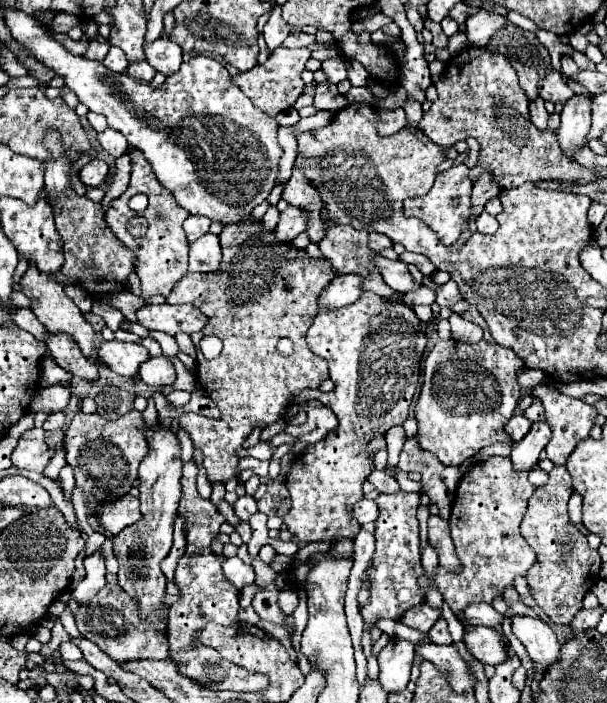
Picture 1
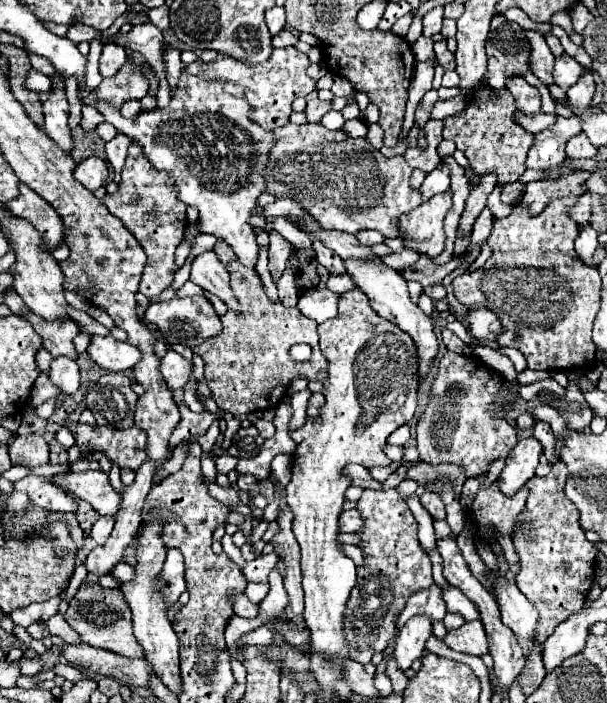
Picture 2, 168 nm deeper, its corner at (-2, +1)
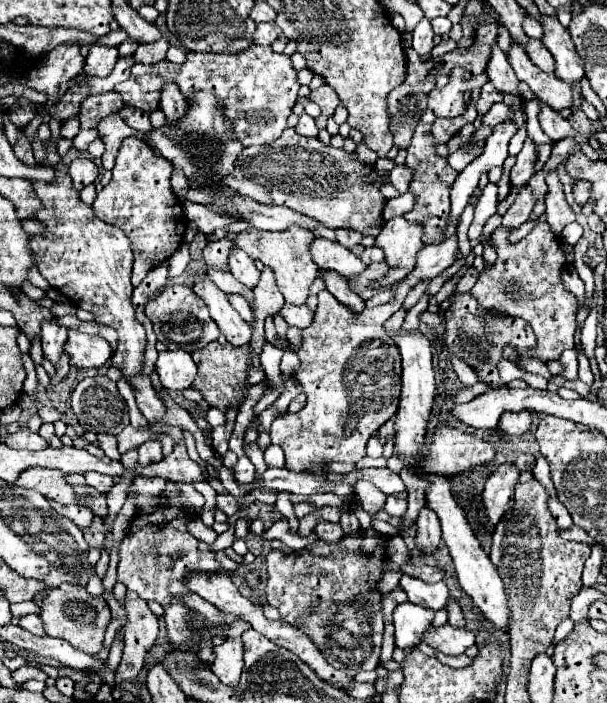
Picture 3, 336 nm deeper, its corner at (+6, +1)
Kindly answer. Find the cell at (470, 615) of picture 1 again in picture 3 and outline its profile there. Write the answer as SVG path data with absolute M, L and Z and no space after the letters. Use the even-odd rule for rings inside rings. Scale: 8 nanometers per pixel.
M403 574L399 585L406 592L408 600L412 603L427 609L433 609L433 611L439 611L439 609L447 607L449 589L447 589L447 585L443 581L429 585L425 581L421 581L421 579L415 579L415 577Z

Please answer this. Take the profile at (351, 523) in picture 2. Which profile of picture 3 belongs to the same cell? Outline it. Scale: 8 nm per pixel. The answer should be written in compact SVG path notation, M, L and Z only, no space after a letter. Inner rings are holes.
M325 521L317 523L313 533L325 543L335 543L335 541L339 541L343 537L343 531L341 531L339 523L325 523Z

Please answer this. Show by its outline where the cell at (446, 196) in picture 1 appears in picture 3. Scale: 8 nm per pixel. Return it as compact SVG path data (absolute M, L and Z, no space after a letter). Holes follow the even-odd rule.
M395 217L383 225L381 233L375 237L375 245L383 249L389 273L381 281L375 281L371 285L373 289L397 283L413 271L415 255L423 249L421 235L423 229L417 223L409 223L405 217Z

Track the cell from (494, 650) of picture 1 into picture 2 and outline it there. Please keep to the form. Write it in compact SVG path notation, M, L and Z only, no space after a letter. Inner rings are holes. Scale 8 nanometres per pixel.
M469 621L469 623L461 625L459 629L449 631L445 637L445 643L455 651L479 655L479 657L489 651L489 641L487 641L481 621Z

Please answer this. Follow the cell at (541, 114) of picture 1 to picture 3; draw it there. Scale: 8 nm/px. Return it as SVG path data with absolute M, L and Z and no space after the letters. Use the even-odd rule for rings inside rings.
M493 45L493 53L491 53L491 59L489 59L489 65L485 69L485 73L489 75L489 81L505 95L505 93L511 93L511 95L517 95L517 77L513 73L513 67L509 65L507 61L507 55L497 47Z

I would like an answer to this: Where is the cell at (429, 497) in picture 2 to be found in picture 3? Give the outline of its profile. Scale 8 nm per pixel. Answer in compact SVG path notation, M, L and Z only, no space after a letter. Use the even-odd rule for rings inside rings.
M427 507L421 509L419 519L417 519L415 545L425 555L433 555L441 545L441 527L439 527L437 515Z

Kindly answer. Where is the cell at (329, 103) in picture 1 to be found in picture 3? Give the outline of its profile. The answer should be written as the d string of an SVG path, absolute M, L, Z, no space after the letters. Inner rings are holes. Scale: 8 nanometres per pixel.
M307 113L301 115L299 125L297 125L295 129L297 129L297 133L303 135L303 137L317 137L317 135L319 135L319 129L317 129L317 125L315 125L315 119L309 117Z

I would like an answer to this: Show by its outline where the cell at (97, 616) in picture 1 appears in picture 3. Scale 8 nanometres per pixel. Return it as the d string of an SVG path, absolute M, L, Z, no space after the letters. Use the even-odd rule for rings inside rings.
M63 583L59 587L45 587L41 593L37 593L37 597L33 597L33 603L37 603L41 609L39 617L49 637L61 637L69 641L75 649L81 649L89 655L95 655L103 649L105 627L111 621L111 611L103 597L89 595L83 585Z

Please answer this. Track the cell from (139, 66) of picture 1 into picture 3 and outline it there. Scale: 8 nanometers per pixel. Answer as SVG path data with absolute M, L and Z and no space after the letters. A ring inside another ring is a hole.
M111 115L111 117L105 117L99 127L97 127L103 143L105 143L105 153L101 157L103 161L103 167L105 169L113 169L115 167L115 155L119 151L119 145L125 137L131 137L131 135L137 135L135 129L127 127L127 123L119 117L119 115Z

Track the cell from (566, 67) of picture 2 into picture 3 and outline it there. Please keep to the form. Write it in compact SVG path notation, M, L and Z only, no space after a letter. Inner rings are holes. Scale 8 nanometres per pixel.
M529 39L529 45L527 45L525 49L527 49L529 59L531 59L537 67L541 67L541 69L547 71L547 73L553 73L553 71L555 71L553 55L545 49L545 45L543 45L539 39Z

